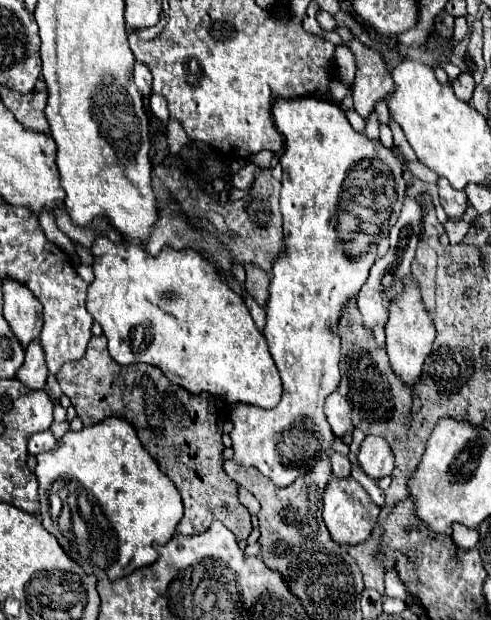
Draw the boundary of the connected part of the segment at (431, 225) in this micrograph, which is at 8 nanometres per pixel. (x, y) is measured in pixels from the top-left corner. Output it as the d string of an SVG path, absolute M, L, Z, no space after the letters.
M420 196L420 200L422 200L422 206L424 206L424 222L422 222L424 234L426 236L440 236L440 234L444 234L444 226L436 218L432 200L428 196Z

